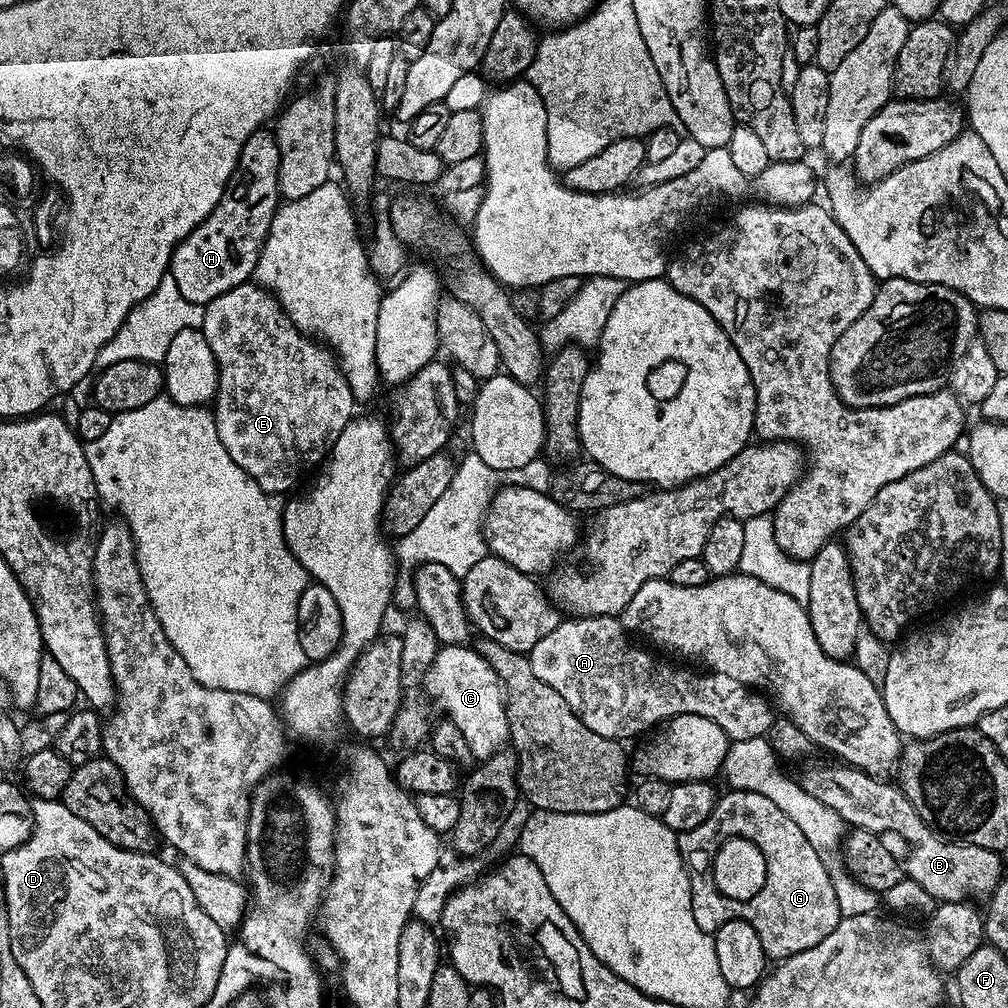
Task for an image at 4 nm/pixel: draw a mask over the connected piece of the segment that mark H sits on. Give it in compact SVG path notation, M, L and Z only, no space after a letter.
M261 130L246 138L246 146L242 146L242 154L218 206L214 206L208 217L172 252L170 274L174 282L178 282L178 290L182 290L182 298L205 305L218 298L218 294L226 294L226 290L234 290L234 286L249 283L256 271L260 248L268 236L270 222L281 203L278 186L278 142L271 131Z

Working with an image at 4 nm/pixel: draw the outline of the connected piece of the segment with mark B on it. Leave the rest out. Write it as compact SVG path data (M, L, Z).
M805 759L801 763L805 763L800 768L800 776L798 775L802 790L806 790L806 794L813 798L818 798L822 806L830 806L830 810L841 816L845 825L865 828L866 831L877 834L897 832L908 843L908 861L905 859L902 864L907 879L922 886L926 894L932 896L933 901L967 901L969 898L976 898L972 896L991 896L1001 876L1006 872L1003 862L1000 861L1001 853L974 846L965 840L949 838L935 828L928 827L926 822L922 822L918 810L910 806L899 787L887 779L866 774L861 768L853 768L851 764L827 764L824 760L812 759Z

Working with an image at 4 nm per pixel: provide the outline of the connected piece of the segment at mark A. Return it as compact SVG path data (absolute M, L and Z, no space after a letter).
M614 616L564 618L557 628L546 634L546 638L535 644L527 658L530 666L534 666L534 674L538 674L542 682L554 686L554 690L566 698L566 706L570 706L570 710L574 710L574 714L594 730L594 734L602 734L602 738L628 742L631 736L647 728L655 729L676 715L686 714L713 719L731 741L767 737L774 723L774 708L767 695L747 688L742 682L734 682L734 678L726 678L726 674L671 668L666 661L655 660L646 649L635 648L628 639L630 636L623 623Z

